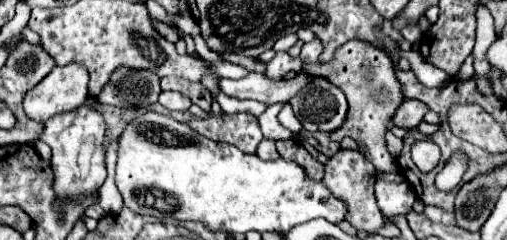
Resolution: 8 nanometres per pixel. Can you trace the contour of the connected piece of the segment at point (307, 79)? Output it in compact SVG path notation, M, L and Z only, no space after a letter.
M249 74L241 80L229 80L229 78L221 78L219 86L221 92L227 96L233 96L237 100L245 100L245 98L253 98L253 100L261 100L265 104L275 104L275 102L289 102L295 94L299 94L303 88L313 84L313 76L311 74L297 74L291 80L269 80L263 74Z

